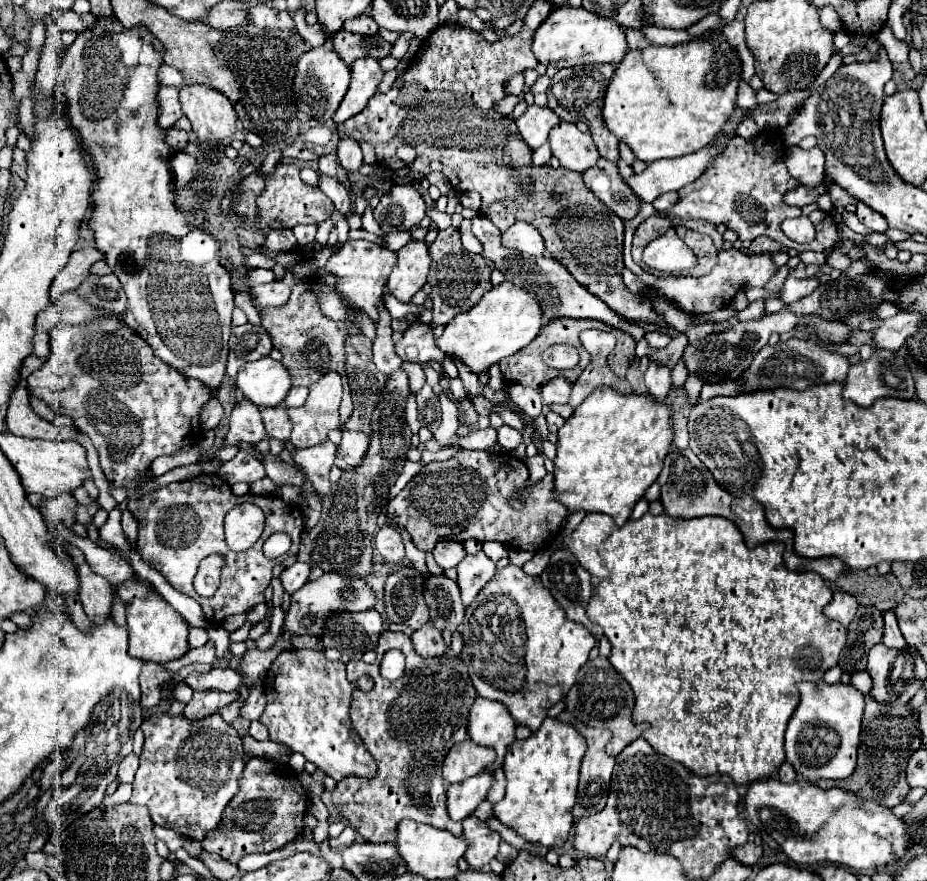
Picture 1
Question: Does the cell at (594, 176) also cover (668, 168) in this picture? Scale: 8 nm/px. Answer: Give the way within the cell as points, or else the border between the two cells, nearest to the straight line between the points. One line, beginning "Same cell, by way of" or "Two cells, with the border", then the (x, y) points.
Two cells, with the border (623, 179), (624, 184), (627, 184), (628, 188), (631, 188), (631, 191), (640, 199), (640, 202)

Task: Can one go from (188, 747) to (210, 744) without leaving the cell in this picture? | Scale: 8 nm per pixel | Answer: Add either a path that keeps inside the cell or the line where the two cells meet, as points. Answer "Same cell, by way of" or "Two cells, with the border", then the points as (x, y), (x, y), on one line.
Same cell, by way of (198, 739)

